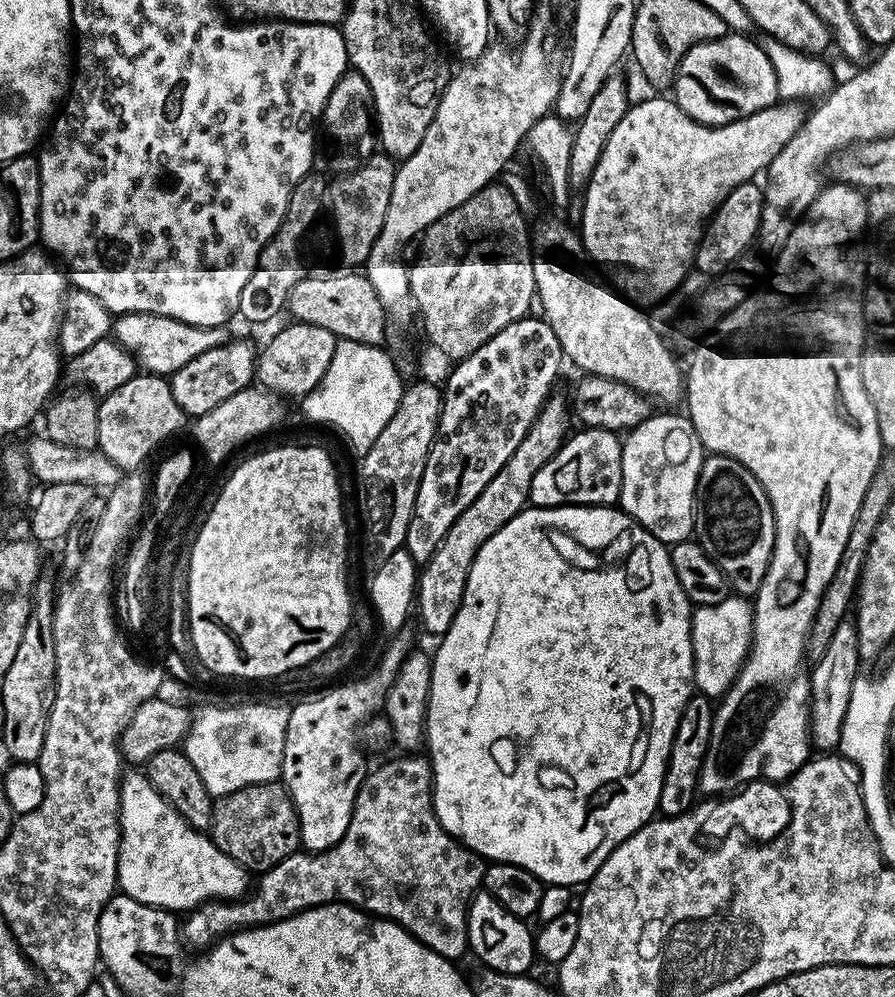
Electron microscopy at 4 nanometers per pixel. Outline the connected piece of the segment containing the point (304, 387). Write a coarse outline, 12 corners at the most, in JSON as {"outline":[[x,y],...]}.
{"outline":[[292,322],[256,361],[255,379],[285,398],[319,387],[338,337]]}

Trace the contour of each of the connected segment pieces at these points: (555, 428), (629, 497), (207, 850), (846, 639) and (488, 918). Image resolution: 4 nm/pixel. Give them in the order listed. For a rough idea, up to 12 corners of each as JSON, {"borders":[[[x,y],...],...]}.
{"borders":[[[546,400],[513,456],[418,576],[426,631],[443,634],[476,551],[524,511],[534,474],[569,435]],[[687,415],[623,437],[619,507],[665,546],[694,532],[706,449]],[[120,777],[118,888],[169,913],[238,901],[249,869]],[[855,623],[810,668],[810,740],[836,750],[862,667]],[[487,890],[468,905],[468,947],[484,968],[522,976],[533,929]]]}

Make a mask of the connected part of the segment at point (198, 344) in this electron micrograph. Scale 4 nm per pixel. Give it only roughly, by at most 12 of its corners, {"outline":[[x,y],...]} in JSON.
{"outline":[[125,312],[114,339],[145,373],[171,377],[228,343],[227,327]]}

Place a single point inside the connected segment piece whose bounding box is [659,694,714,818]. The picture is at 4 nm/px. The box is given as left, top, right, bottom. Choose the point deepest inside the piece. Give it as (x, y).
(689, 746)

